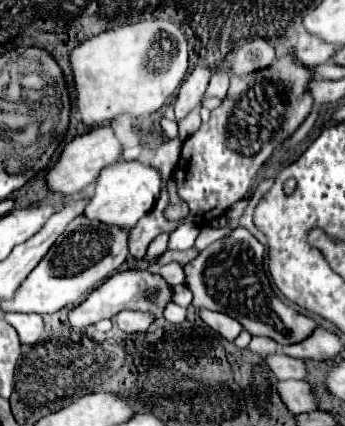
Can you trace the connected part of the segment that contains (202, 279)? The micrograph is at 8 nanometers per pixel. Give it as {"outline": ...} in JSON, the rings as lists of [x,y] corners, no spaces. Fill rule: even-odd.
{"outline":[[[236,228],[228,236],[210,244],[194,260],[184,266],[186,286],[192,290],[192,306],[198,310],[226,312],[238,320],[252,336],[268,336],[278,344],[296,344],[316,328],[316,322],[304,314],[298,314],[274,296],[270,280],[264,272],[264,246],[246,230]]]}

